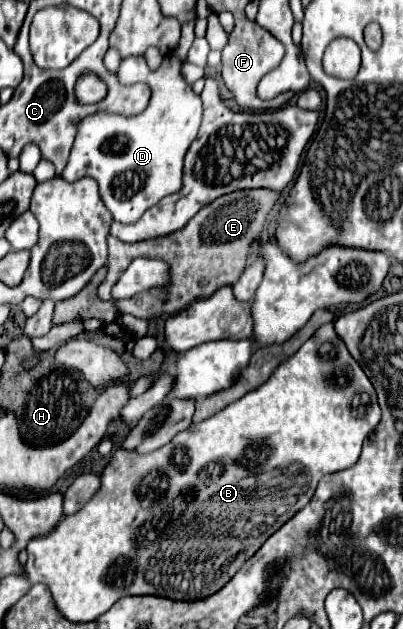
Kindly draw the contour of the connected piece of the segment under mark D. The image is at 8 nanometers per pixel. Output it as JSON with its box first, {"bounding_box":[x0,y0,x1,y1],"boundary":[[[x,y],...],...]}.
{"bounding_box":[62,53,202,225],"boundary":[[[176,53],[166,55],[156,71],[146,65],[144,57],[122,59],[118,67],[120,83],[146,83],[152,89],[152,101],[148,107],[134,117],[94,113],[78,125],[78,135],[62,179],[96,179],[100,197],[110,209],[114,221],[126,225],[136,223],[148,211],[148,207],[154,207],[160,199],[176,193],[182,187],[182,163],[200,127],[202,101],[200,95],[196,95],[182,79],[180,65],[182,61]]]}

